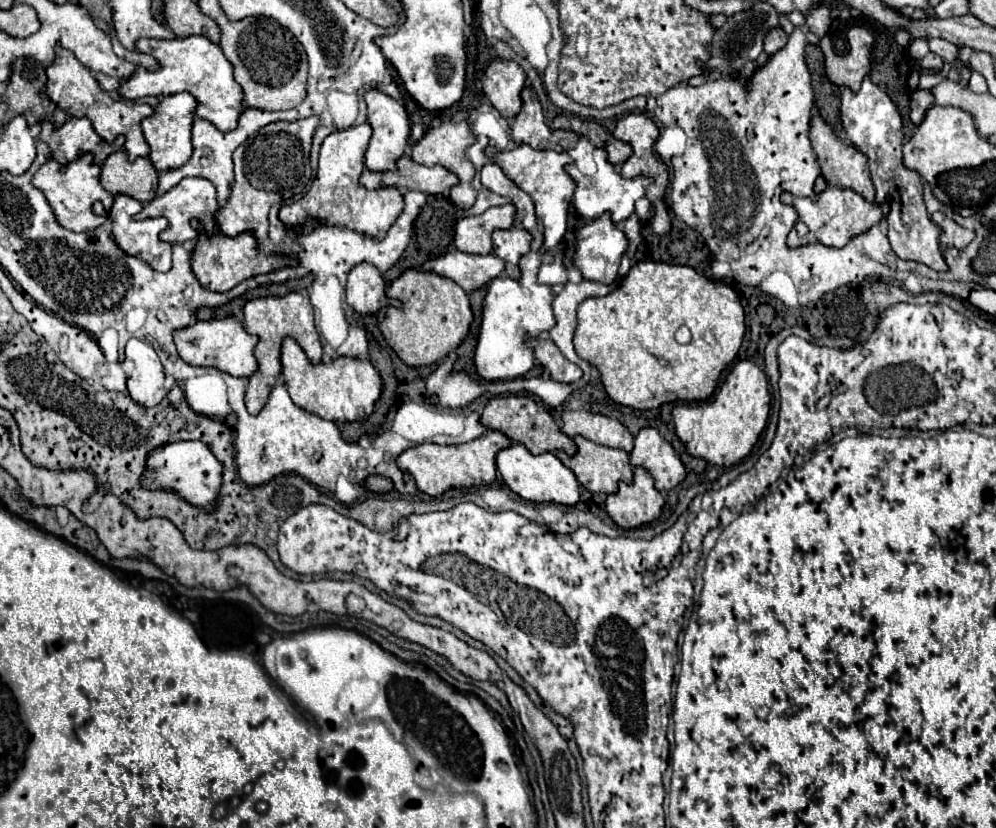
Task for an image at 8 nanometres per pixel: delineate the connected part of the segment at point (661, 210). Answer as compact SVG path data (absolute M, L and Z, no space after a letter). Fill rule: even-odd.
M653 207L651 229L653 229L655 235L669 233L669 229L671 229L671 219L669 219L669 213L667 213L667 207Z

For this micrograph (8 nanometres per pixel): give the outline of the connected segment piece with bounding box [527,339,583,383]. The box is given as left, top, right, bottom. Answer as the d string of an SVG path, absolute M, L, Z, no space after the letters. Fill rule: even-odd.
M531 339L527 345L535 351L535 359L549 371L551 379L559 383L577 383L581 379L581 369L567 361L551 339Z

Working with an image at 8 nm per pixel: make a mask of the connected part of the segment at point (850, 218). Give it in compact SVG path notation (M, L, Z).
M827 187L823 193L819 193L815 197L795 197L795 195L783 193L781 201L785 205L795 207L799 221L803 221L809 227L809 233L805 237L799 237L797 231L793 231L793 235L787 241L787 247L793 247L793 249L801 247L801 245L809 245L809 243L821 243L827 247L845 247L855 235L867 233L873 225L877 225L883 217L886 217L885 213L887 212L888 215L890 210L888 202L883 204L869 203L861 195L857 195L855 191L837 189L837 187Z

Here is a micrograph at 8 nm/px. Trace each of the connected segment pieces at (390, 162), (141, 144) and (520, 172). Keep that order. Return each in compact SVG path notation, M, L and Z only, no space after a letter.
M367 91L365 103L367 103L367 123L373 129L369 147L365 151L365 167L369 171L381 171L381 173L395 171L395 161L403 155L409 139L409 129L411 129L405 107L381 91Z
M55 45L55 59L47 67L45 73L47 73L47 85L43 89L43 95L49 97L61 111L65 111L69 117L87 117L93 123L93 129L97 131L97 135L107 143L113 143L119 135L123 135L125 137L125 151L129 153L129 159L147 157L149 147L145 143L139 123L141 123L141 119L145 119L153 113L153 109L149 105L135 103L135 101L111 99L99 87L99 83L93 79L91 71L87 67L83 67L71 51L67 51L59 45Z
M519 145L511 151L489 151L489 157L493 163L501 167L501 171L517 187L521 187L525 193L531 195L535 203L537 219L539 223L543 223L543 235L545 235L543 251L551 251L567 231L567 213L569 213L569 203L575 191L575 181L565 171L565 165L571 163L571 157L565 151L563 153L539 151L529 145Z

